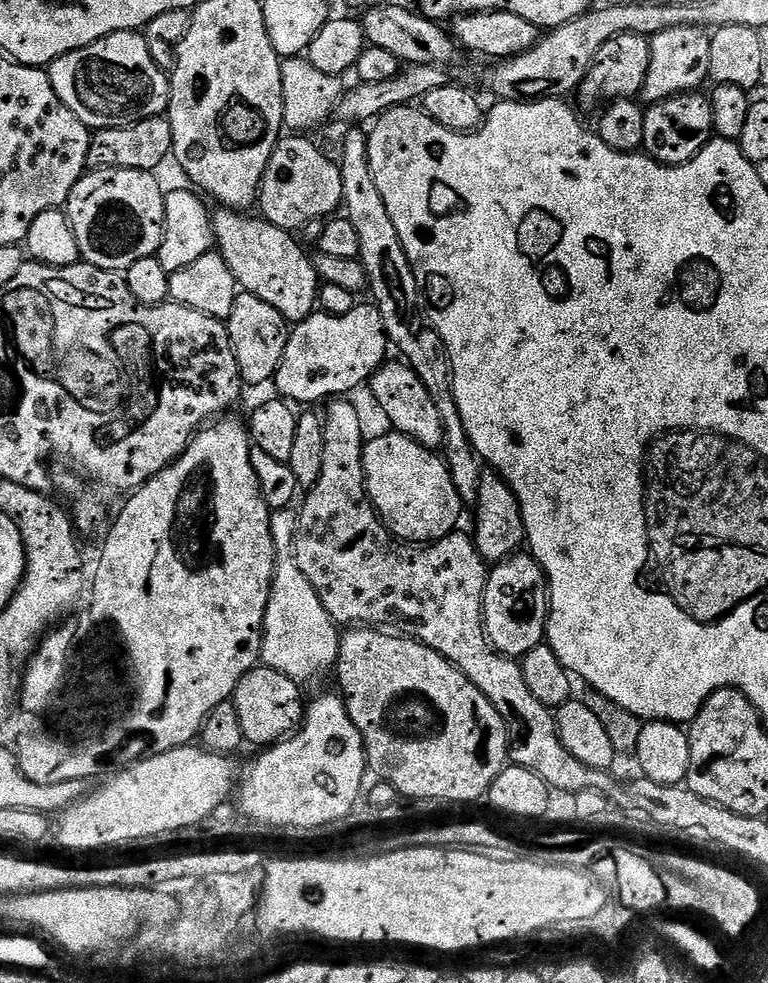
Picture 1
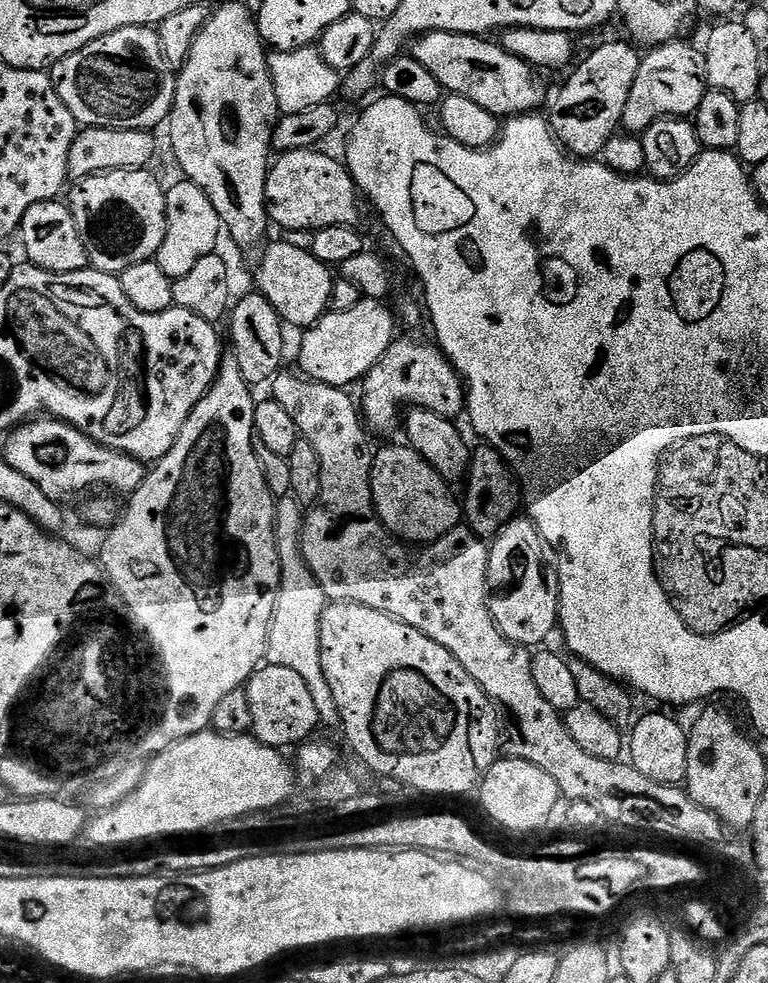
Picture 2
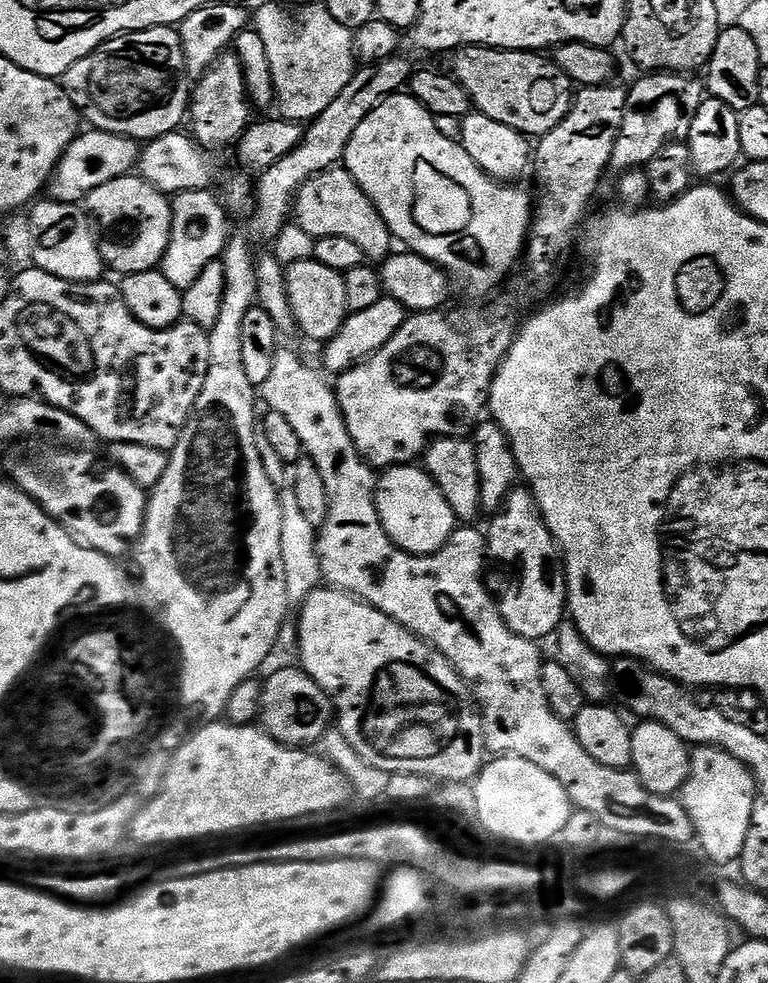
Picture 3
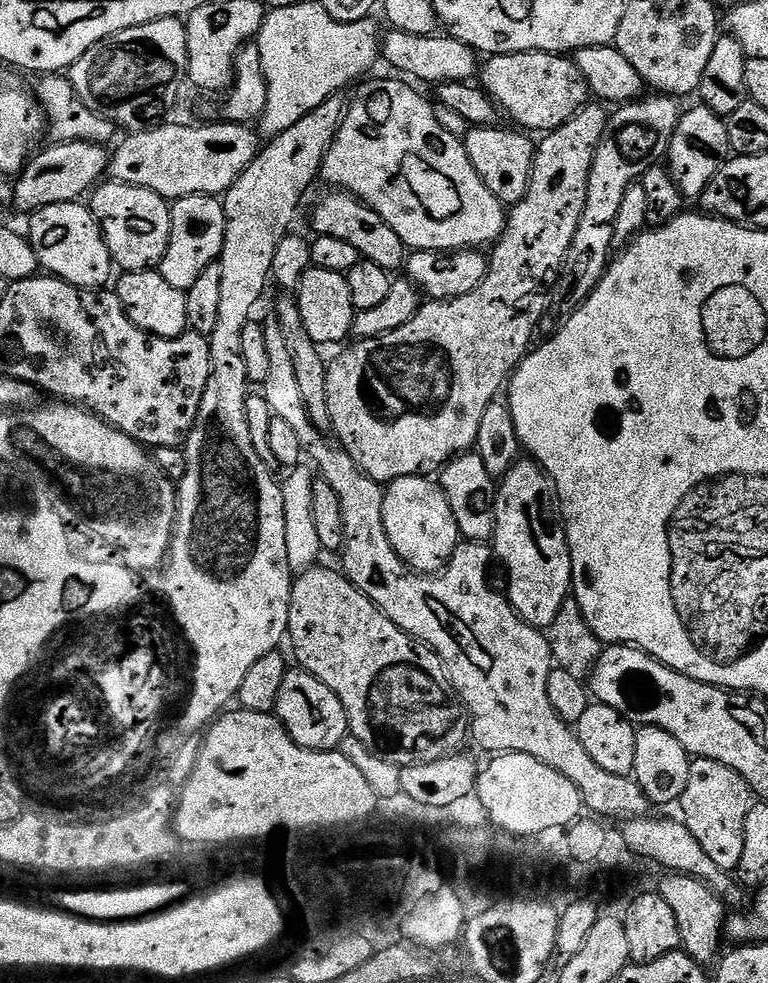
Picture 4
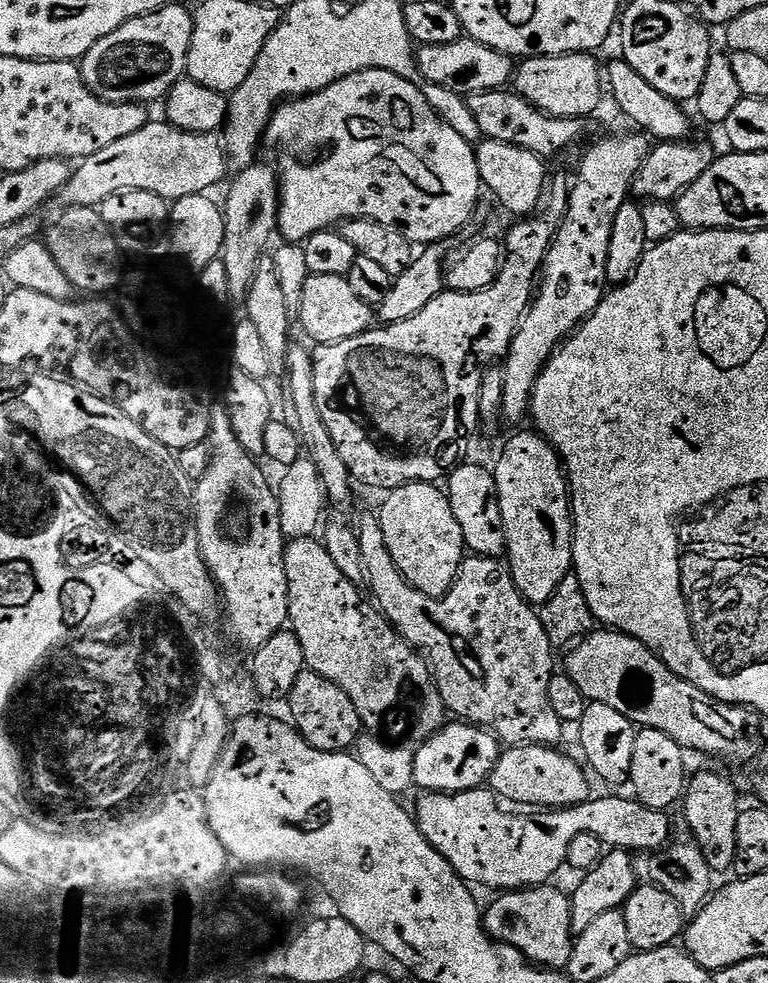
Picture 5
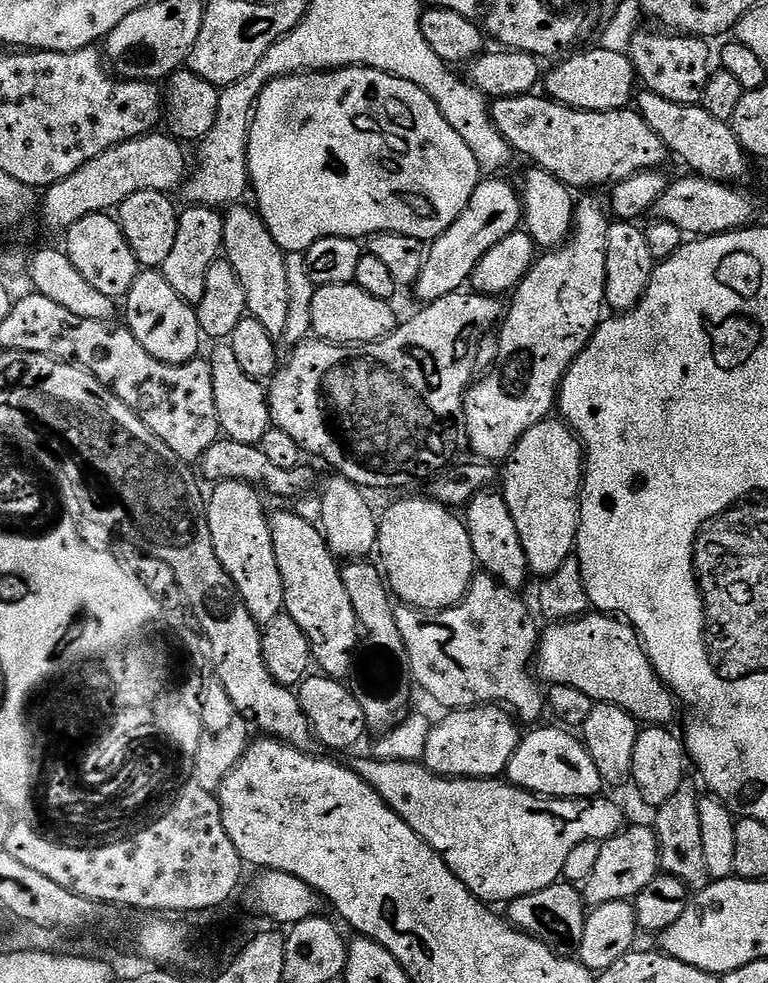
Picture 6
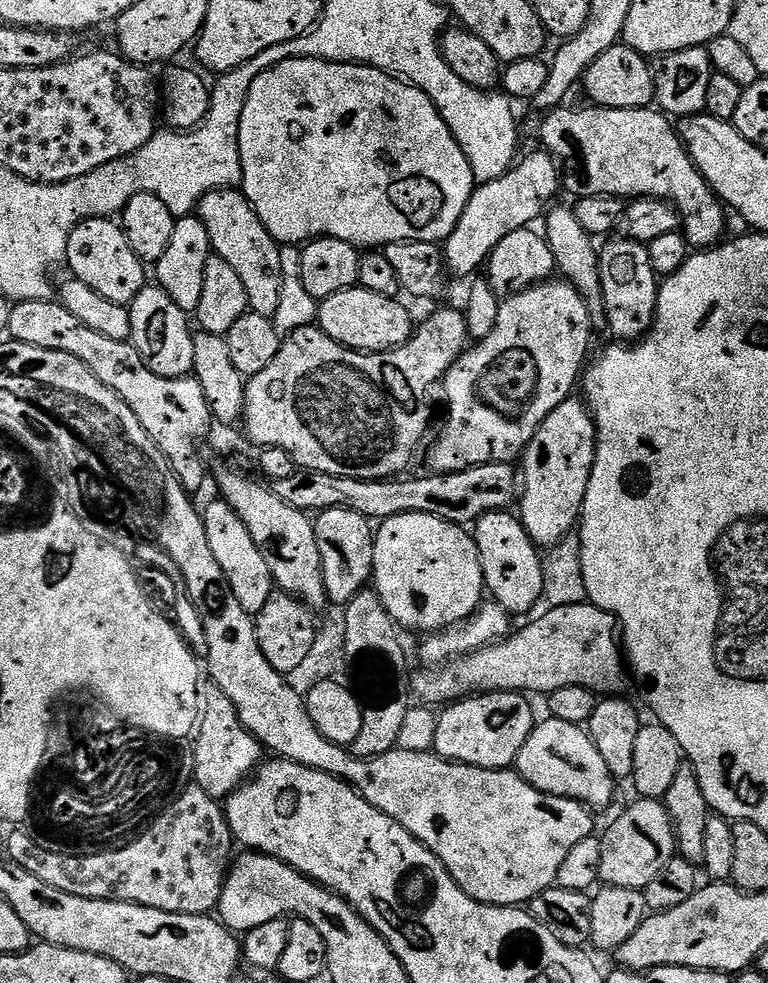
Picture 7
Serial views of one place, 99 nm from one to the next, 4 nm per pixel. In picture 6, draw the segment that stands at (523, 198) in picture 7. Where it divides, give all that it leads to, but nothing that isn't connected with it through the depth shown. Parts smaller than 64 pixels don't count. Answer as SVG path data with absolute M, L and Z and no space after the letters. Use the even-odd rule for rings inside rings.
M502 178L483 179L479 186L475 188L474 194L470 196L470 202L466 204L465 210L451 223L450 227L431 241L424 257L424 265L418 274L414 285L414 293L420 302L431 302L438 298L446 298L451 292L461 291L471 281L474 274L474 266L490 250L490 246L498 246L502 238L506 238L510 233L517 231L522 222L521 195L512 185L500 180Z

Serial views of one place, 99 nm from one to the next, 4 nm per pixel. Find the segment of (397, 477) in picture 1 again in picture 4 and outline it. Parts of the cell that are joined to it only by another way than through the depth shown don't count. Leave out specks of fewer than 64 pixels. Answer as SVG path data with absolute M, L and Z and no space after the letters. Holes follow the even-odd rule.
M426 476L398 478L393 484L384 488L382 502L382 522L386 526L386 538L390 538L390 546L414 572L421 574L440 574L450 562L454 550L462 543L458 530L458 522L454 522L454 510L450 510L450 502L440 489L435 479Z

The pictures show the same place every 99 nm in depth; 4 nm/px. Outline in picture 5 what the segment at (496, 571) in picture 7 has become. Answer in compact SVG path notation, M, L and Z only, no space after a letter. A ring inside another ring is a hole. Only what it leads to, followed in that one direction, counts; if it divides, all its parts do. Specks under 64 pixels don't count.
M461 463L452 469L446 480L446 495L450 502L450 510L454 510L454 518L458 518L458 526L462 526L464 547L473 556L485 556L491 560L500 560L507 553L506 534L502 522L502 510L496 497L496 478L491 467L483 468L480 464Z

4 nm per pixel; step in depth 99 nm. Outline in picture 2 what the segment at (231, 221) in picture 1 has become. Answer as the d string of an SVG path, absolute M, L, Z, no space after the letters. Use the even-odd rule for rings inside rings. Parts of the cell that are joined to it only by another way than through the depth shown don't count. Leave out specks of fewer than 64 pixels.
M285 242L270 244L263 249L264 257L256 268L259 295L266 297L270 306L274 306L274 310L285 325L292 327L293 324L294 327L300 328L299 330L313 328L330 311L334 283L333 269L318 262L312 251L299 249L298 246Z

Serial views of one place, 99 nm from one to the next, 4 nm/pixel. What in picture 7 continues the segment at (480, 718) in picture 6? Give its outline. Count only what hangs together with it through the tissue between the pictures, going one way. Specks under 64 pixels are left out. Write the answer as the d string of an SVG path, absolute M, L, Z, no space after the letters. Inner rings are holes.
M481 692L447 705L436 718L436 755L479 768L512 768L538 723L528 700L518 692Z

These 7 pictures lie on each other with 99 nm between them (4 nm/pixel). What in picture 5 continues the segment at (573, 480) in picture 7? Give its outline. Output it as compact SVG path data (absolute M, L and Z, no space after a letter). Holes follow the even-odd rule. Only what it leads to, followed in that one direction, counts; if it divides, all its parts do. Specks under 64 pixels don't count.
M520 432L500 452L494 463L496 497L502 510L502 522L506 534L506 568L514 578L514 586L529 604L539 606L547 602L558 582L573 571L572 567L572 502L568 490L568 478L564 471L564 461L555 446L544 439L539 432Z

